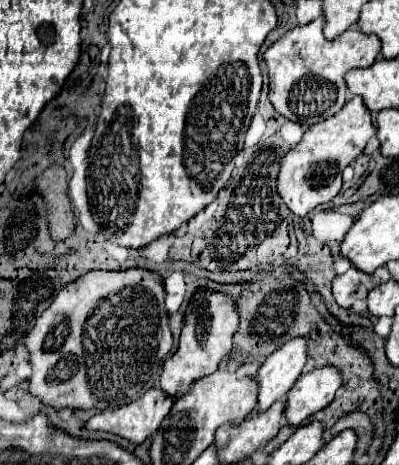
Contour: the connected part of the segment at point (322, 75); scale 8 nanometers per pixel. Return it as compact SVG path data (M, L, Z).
M322 16L304 26L294 26L264 52L270 76L270 102L284 118L306 126L334 116L346 104L344 74L356 66L374 64L382 48L374 34L362 34L358 28L350 28L342 36L328 40L322 34L322 26Z

